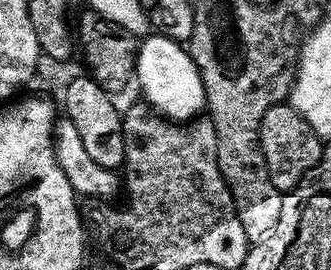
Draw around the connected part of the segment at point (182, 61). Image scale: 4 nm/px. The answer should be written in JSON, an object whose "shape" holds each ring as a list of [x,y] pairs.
{"shape":[[[148,35],[142,38],[137,49],[134,76],[143,88],[147,105],[154,107],[166,120],[186,123],[205,105],[203,80],[193,63],[190,52],[180,42],[167,37]]]}

